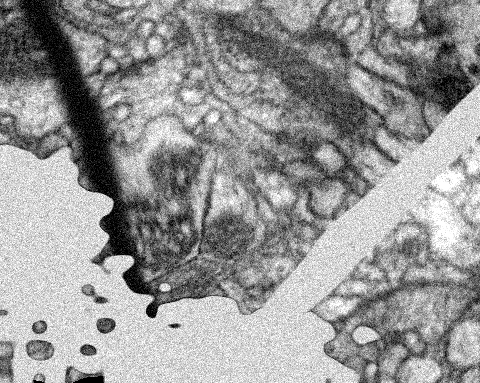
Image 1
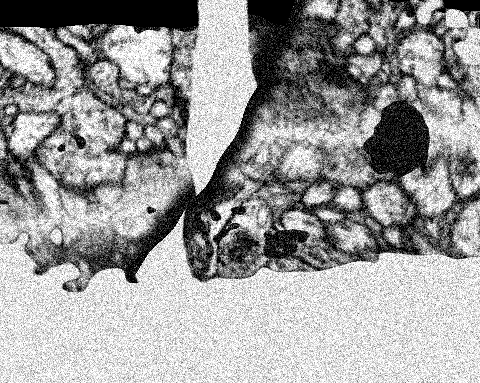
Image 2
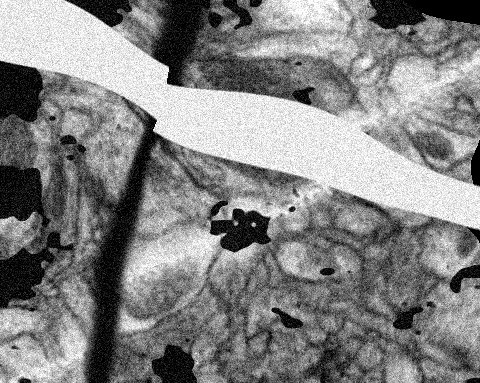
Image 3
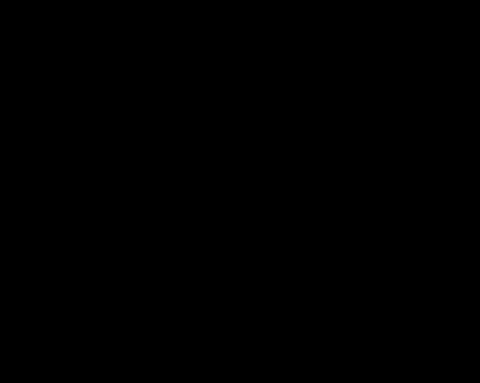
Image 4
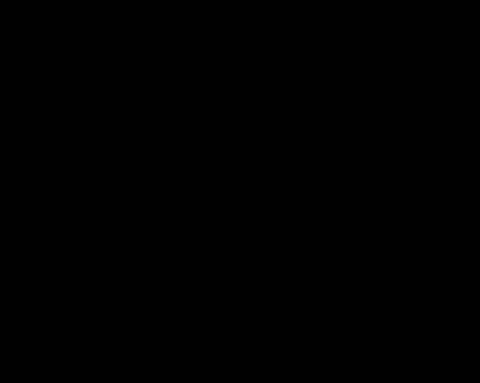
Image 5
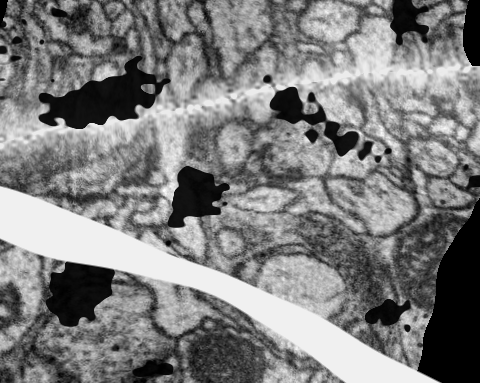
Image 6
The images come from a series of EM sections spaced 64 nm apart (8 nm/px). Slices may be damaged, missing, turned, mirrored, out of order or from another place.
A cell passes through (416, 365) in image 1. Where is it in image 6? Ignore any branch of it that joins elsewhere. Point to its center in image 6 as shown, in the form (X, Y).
(374, 48)

